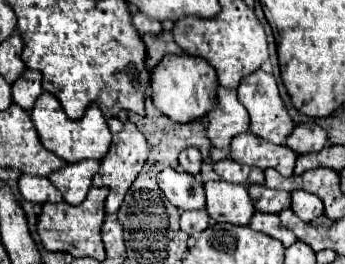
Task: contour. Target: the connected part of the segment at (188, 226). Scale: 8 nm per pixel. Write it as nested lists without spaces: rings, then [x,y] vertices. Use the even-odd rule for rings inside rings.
[[[188,210],[182,212],[180,216],[180,228],[190,236],[206,230],[208,224],[210,224],[210,216],[206,214],[206,210]]]

